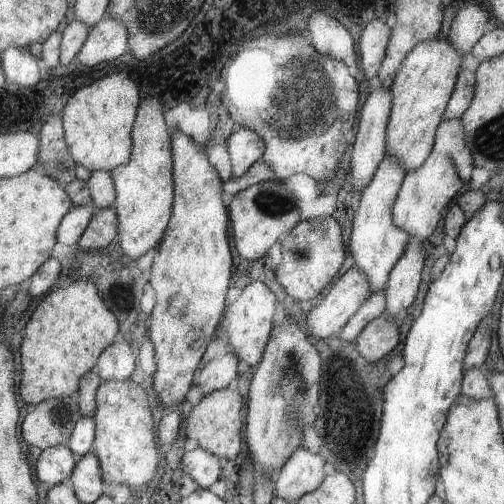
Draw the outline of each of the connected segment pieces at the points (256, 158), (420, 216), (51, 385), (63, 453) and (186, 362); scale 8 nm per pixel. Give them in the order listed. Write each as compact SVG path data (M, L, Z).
M239 128L227 136L227 156L231 166L231 178L239 178L253 162L261 162L263 142L251 130Z
M443 120L443 124L435 134L435 146L431 156L419 170L413 170L403 178L403 186L391 210L393 226L397 230L403 230L409 238L415 238L419 244L423 242L423 238L427 238L433 232L437 220L445 214L443 210L449 206L449 202L457 196L459 188L463 186L449 160L449 152L455 152L455 162L459 162L459 174L463 174L463 182L469 182L473 164L471 164L471 154L463 144L463 124L459 120Z
M75 282L67 288L45 294L35 306L21 338L21 382L19 396L25 404L37 406L53 398L75 398L81 378L95 372L99 358L121 336L115 314L103 302L99 290L91 282Z
M55 446L41 452L35 464L35 476L39 478L39 482L55 488L65 482L69 484L71 474L75 474L75 466L79 466L75 452L71 452L69 446Z
M181 128L171 130L171 154L175 156L175 214L171 216L171 226L167 226L167 234L163 234L163 242L155 246L155 262L151 270L153 278L149 282L155 296L155 312L149 334L157 350L157 374L153 380L155 392L167 408L181 406L193 382L197 382L199 366L203 366L203 354L207 354L207 346L211 346L211 340L219 334L219 318L225 308L223 296L227 292L233 264L227 244L227 214L219 196L219 170L209 160L209 148L213 148L209 142L203 146Z

